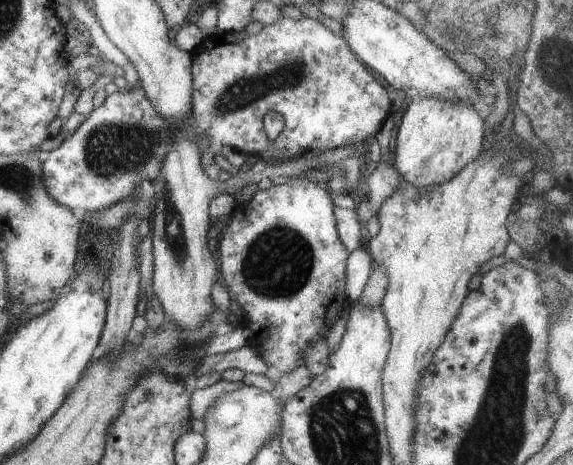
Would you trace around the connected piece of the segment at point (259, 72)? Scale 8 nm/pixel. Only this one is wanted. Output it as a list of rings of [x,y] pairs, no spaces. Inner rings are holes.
[[[283,16],[279,17],[272,25],[263,26],[257,35],[251,35],[251,33],[243,29],[232,36],[220,34],[209,38],[205,37],[202,45],[192,53],[191,61],[193,61],[193,63],[191,63],[193,95],[191,95],[191,121],[189,121],[189,125],[191,125],[191,135],[193,135],[193,139],[199,141],[202,136],[207,136],[211,144],[216,144],[219,147],[231,147],[231,149],[239,153],[244,153],[246,156],[266,156],[267,151],[273,147],[285,151],[289,150],[291,153],[297,155],[302,149],[319,149],[319,151],[323,151],[342,146],[351,146],[361,141],[368,142],[368,140],[371,139],[372,136],[375,136],[376,132],[381,129],[381,126],[388,116],[391,115],[390,110],[394,98],[392,90],[351,51],[345,38],[336,35],[316,19],[305,19],[305,17],[301,17],[301,19],[290,19]],[[269,111],[281,113],[284,118],[283,130],[274,140],[269,139],[263,127],[263,117],[265,117]]]

